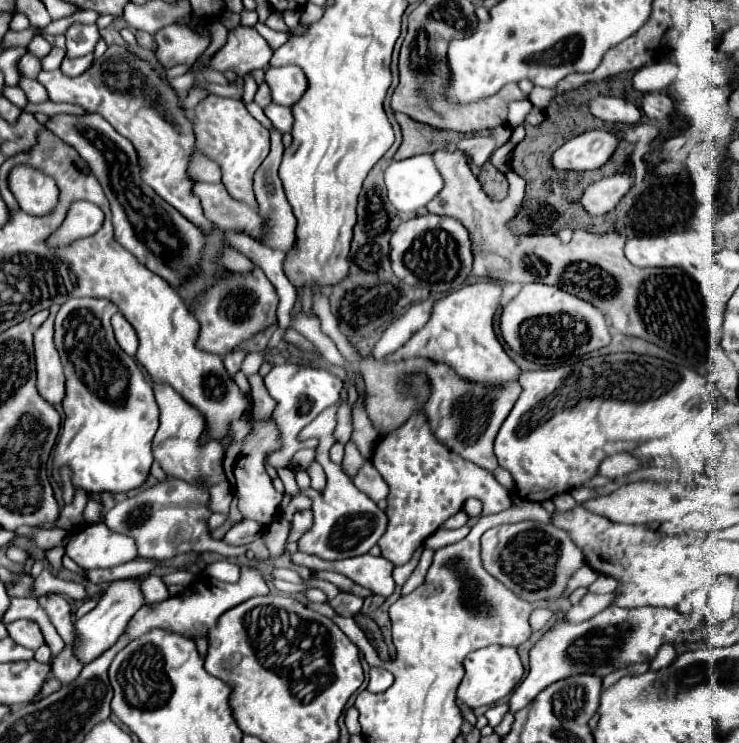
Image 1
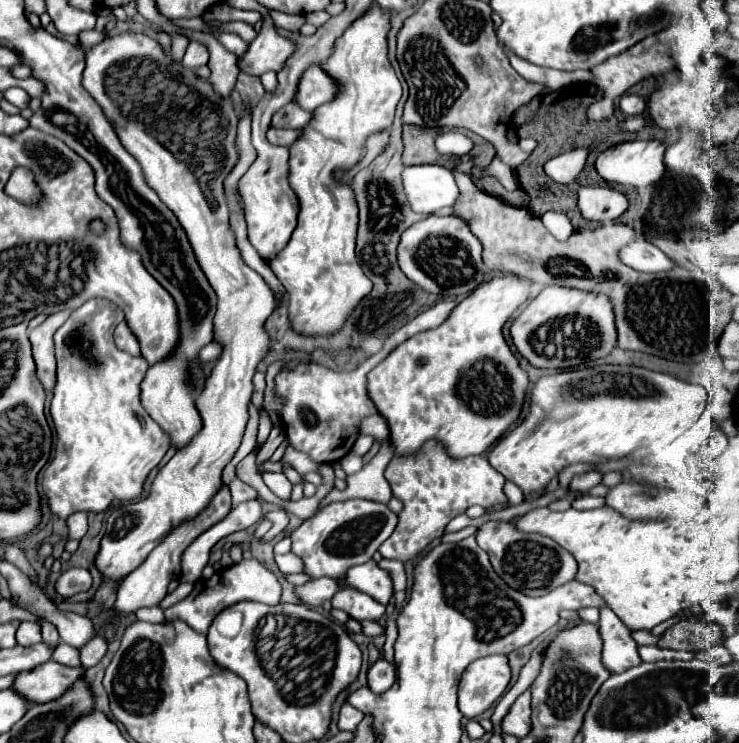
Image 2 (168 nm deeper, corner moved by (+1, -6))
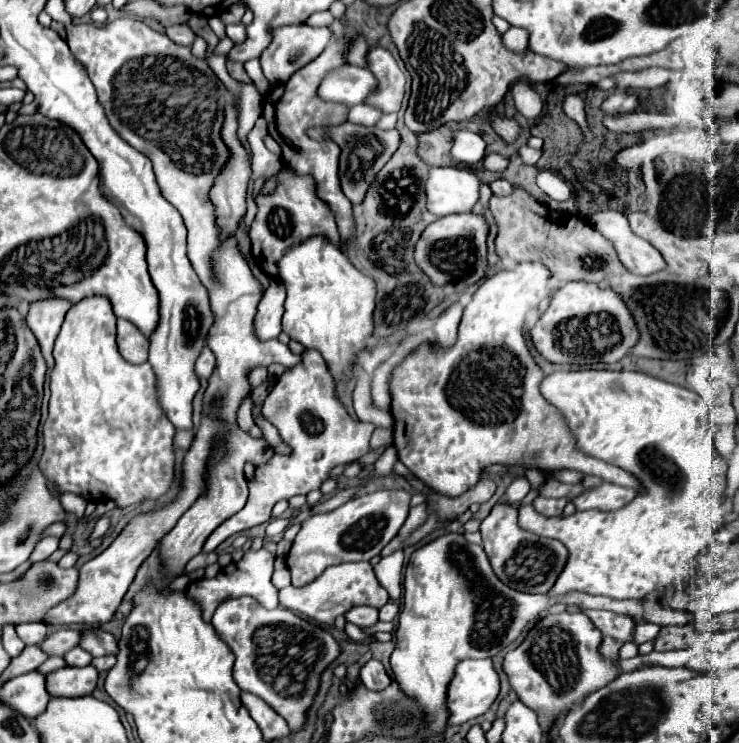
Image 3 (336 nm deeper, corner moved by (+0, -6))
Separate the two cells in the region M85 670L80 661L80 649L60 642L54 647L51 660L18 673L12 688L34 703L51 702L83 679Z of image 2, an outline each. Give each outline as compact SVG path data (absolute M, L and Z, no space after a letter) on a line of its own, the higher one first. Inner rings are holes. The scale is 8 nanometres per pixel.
M60 642L59 645L54 647L52 660L64 666L78 667L81 665L80 649L73 648L73 646L69 646L69 644Z
M51 659L33 670L18 673L12 688L34 703L51 702L83 679L85 670L83 665L64 666Z

